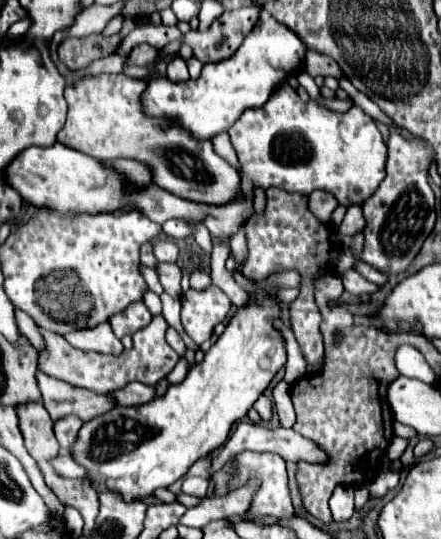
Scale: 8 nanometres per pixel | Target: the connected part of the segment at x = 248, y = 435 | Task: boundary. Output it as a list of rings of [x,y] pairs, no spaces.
[[[240,422],[238,428],[234,430],[234,434],[230,436],[230,440],[224,444],[222,452],[216,454],[210,462],[210,468],[208,468],[208,476],[212,478],[232,456],[236,456],[238,452],[242,450],[254,450],[254,452],[274,452],[274,454],[280,454],[284,460],[288,462],[308,462],[308,464],[318,464],[318,466],[326,466],[328,464],[328,454],[312,440],[296,434],[294,430],[286,430],[286,428],[278,428],[278,430],[270,430],[270,428],[264,428],[260,424],[252,424],[252,422]]]

